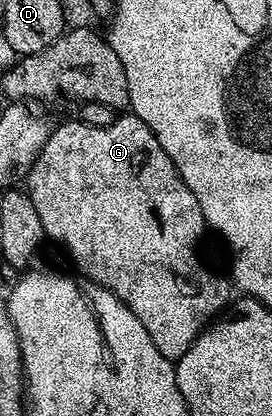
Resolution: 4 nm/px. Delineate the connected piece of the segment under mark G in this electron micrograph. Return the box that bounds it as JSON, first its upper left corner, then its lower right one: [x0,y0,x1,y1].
[25,115,233,359]

